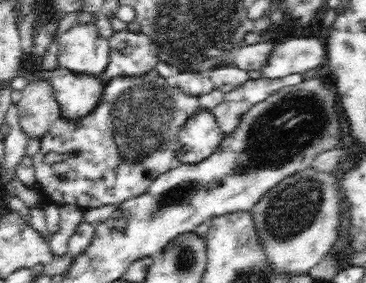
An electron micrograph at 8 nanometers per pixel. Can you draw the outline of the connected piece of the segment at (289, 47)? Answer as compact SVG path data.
M310 36L287 37L274 44L271 62L261 71L265 78L283 78L289 75L303 75L309 70L325 67L327 48L319 38Z

